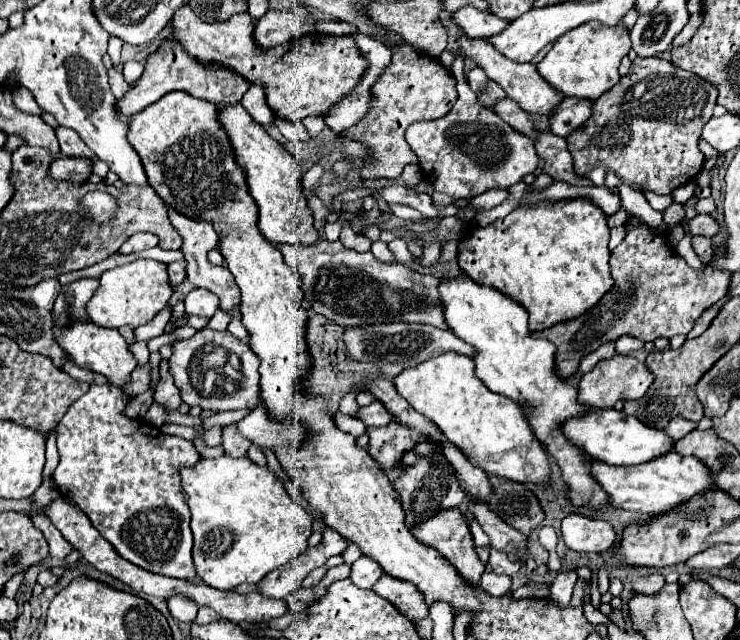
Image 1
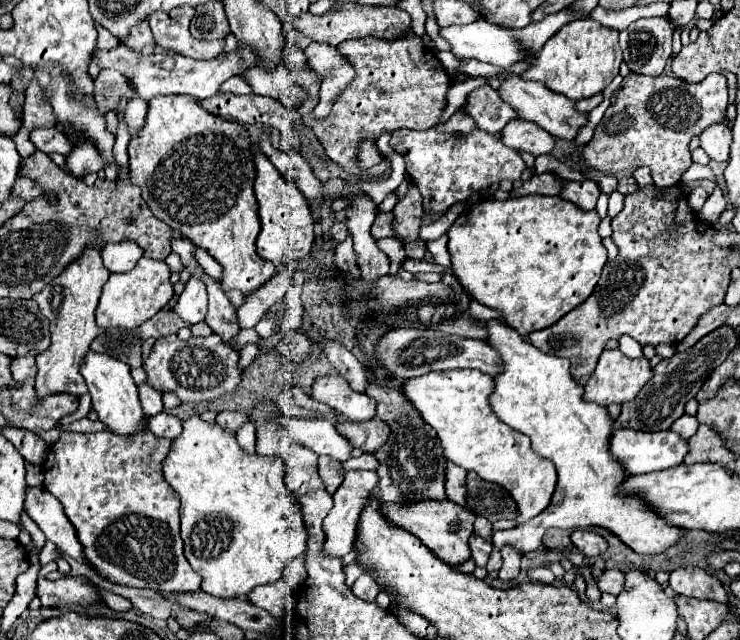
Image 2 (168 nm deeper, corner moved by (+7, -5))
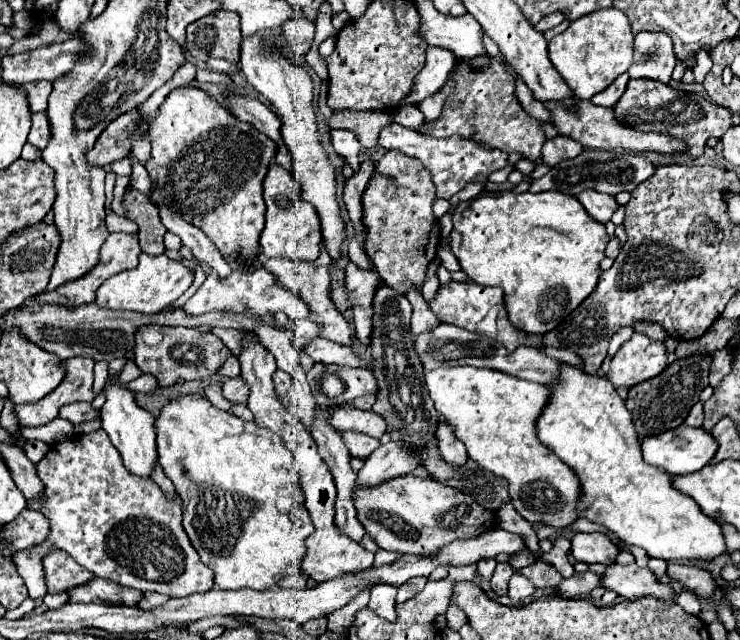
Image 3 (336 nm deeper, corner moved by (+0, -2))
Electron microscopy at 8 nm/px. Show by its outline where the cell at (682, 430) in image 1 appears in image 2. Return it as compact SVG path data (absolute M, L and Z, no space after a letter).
M683 414L679 420L675 420L673 422L673 426L671 426L671 430L673 432L677 432L681 438L691 438L695 432L697 432L697 426L699 426L699 422L697 422L697 418L695 416L689 416L689 414Z

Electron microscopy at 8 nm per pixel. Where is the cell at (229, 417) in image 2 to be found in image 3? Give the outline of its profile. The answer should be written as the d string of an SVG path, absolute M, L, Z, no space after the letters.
M236 377L236 379L226 381L222 393L224 393L224 397L226 397L230 403L246 405L246 401L248 401L248 387L246 387L246 383L242 381L242 377Z

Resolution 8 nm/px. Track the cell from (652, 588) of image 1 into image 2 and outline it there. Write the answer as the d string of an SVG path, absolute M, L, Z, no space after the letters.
M609 568L601 576L595 578L595 584L601 592L609 592L609 594L617 596L623 590L623 574L615 568Z

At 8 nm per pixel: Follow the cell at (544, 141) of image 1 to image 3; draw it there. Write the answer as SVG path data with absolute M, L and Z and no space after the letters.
M586 189L580 195L576 195L576 199L584 205L584 209L588 211L588 215L592 219L596 219L598 223L608 223L610 217L612 217L612 213L616 211L616 201L610 195L600 193L600 191Z

